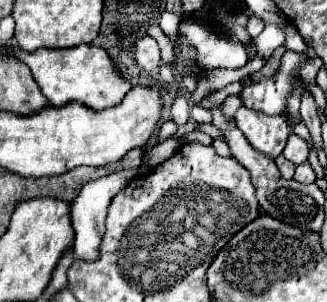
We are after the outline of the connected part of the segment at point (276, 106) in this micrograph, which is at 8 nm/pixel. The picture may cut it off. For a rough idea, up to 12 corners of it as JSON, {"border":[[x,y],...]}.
{"border":[[287,50],[271,78],[251,82],[243,104],[269,116],[285,114],[295,86],[309,86],[299,76],[309,60]]}

